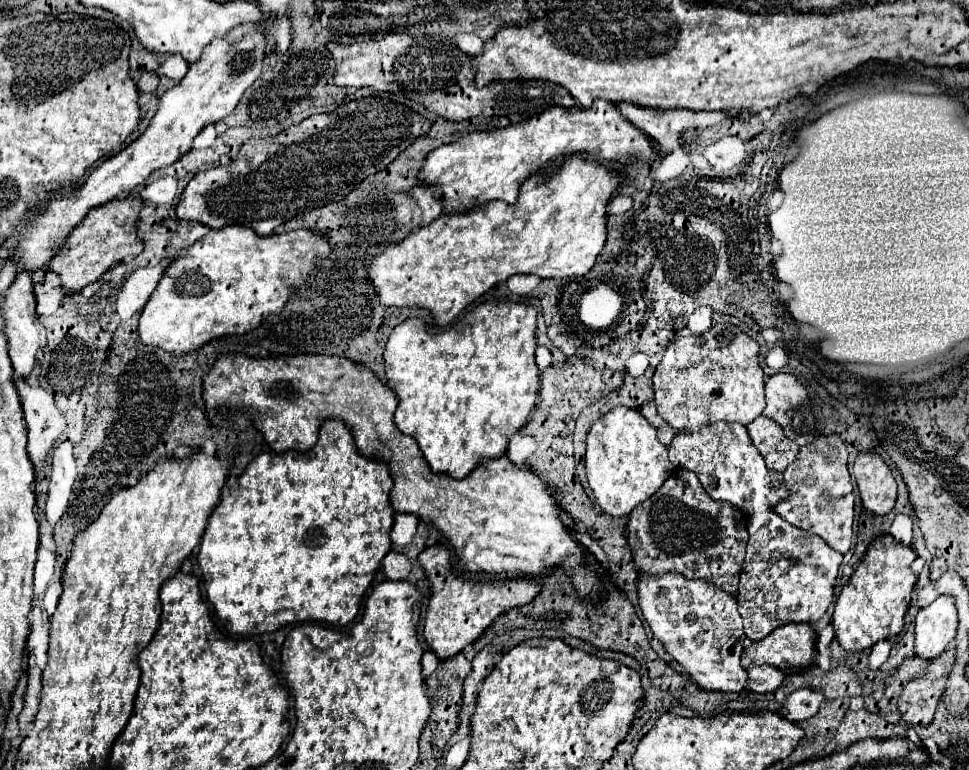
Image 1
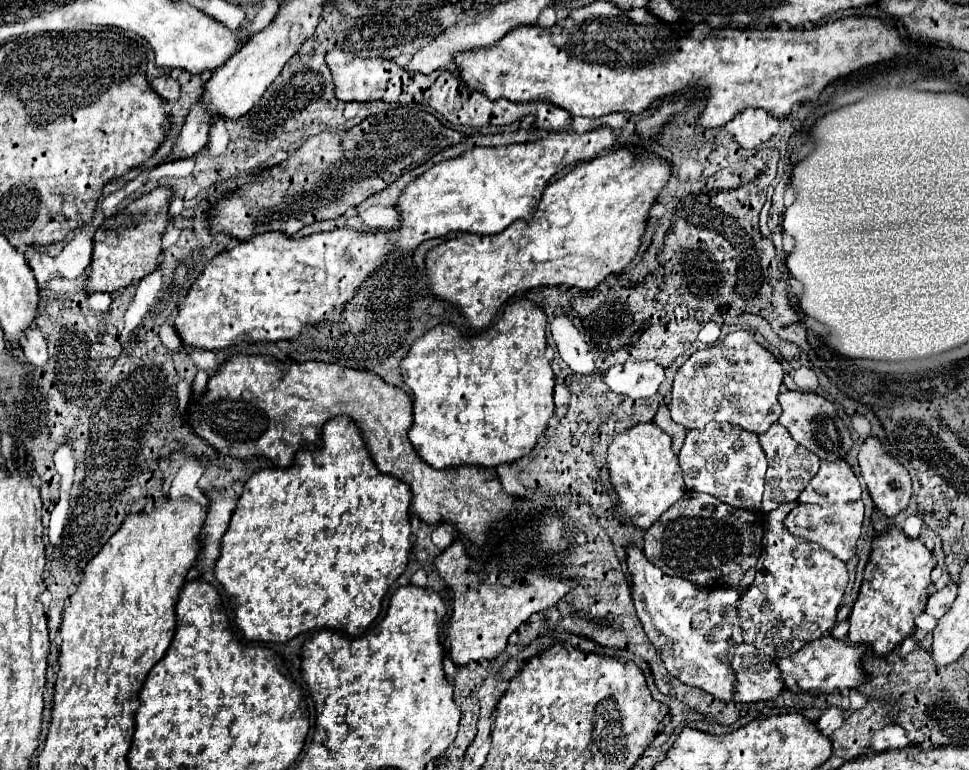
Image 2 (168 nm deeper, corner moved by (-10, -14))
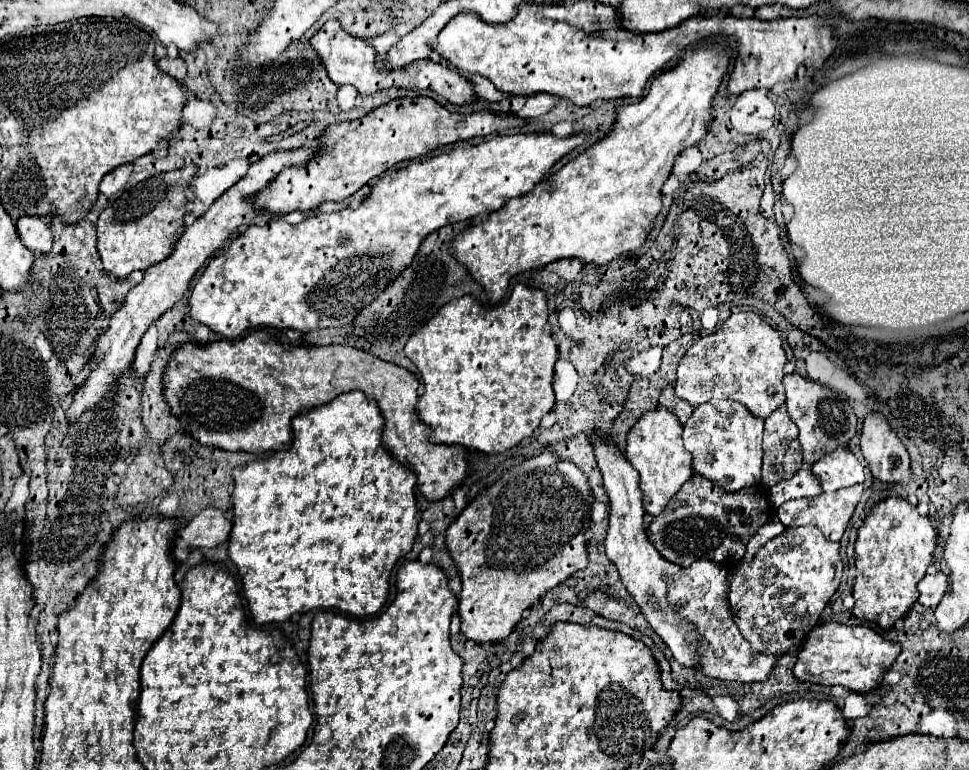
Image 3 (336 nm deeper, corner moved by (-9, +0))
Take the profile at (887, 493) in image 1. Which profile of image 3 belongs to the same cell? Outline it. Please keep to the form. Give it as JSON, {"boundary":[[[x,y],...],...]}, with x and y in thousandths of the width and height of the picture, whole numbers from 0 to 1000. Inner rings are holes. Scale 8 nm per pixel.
{"boundary":[[[898,535],[888,564],[890,590],[908,626],[933,629],[939,623],[939,592],[908,535]]]}

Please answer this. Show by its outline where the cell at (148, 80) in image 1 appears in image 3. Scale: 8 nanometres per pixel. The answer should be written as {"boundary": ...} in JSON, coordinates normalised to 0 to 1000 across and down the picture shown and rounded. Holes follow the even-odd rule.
{"boundary":[[[184,73],[184,75],[167,75],[167,78],[163,78],[163,86],[171,94],[171,96],[175,96],[178,101],[182,101],[184,106],[188,106],[190,104],[190,99],[192,99],[192,83],[190,83],[190,78]]]}

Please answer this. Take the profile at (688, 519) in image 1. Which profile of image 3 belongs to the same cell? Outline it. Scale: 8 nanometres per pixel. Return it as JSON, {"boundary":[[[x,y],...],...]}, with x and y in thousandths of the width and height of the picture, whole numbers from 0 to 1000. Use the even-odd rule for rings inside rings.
{"boundary":[[[714,616],[685,665],[673,675],[669,701],[681,722],[704,738],[718,727],[735,727],[749,738],[760,738],[768,725],[772,701],[795,675],[795,665],[795,636],[788,629],[778,629],[764,639],[749,639],[731,621],[724,621],[724,616]]]}

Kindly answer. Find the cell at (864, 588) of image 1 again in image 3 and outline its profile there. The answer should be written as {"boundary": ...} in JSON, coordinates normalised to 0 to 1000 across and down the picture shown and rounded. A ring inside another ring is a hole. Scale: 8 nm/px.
{"boundary":[[[918,644],[900,657],[881,706],[883,753],[879,774],[883,779],[879,797],[888,805],[904,808],[910,816],[921,816],[937,790],[947,779],[945,758],[956,748],[966,712],[966,686],[958,670],[951,670],[945,657],[929,644]]]}

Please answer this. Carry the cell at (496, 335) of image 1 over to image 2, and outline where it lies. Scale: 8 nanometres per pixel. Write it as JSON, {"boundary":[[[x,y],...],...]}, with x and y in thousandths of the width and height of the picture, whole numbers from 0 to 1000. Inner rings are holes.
{"boundary":[[[534,390],[521,400],[519,410],[511,421],[496,431],[476,434],[463,421],[453,421],[428,442],[416,465],[414,486],[426,512],[428,543],[422,558],[422,571],[443,605],[451,610],[474,608],[482,603],[511,608],[521,600],[531,600],[550,584],[554,566],[564,556],[564,545],[573,532],[573,491],[569,473],[562,465],[562,436],[562,405],[548,390]]]}

